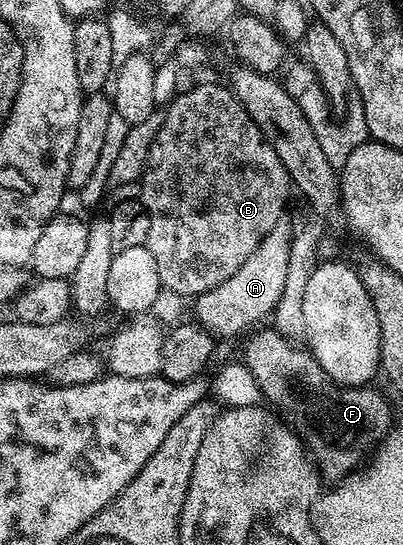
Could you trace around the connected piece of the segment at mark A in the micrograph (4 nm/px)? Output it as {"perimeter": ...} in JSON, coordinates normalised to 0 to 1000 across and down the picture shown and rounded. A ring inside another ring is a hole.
{"perimeter":[[[700,398],[690,411],[680,411],[650,448],[640,448],[640,455],[630,455],[620,470],[610,470],[610,484],[600,484],[600,492],[591,492],[581,506],[551,514],[551,521],[511,536],[484,541],[484,589],[519,613],[546,622],[576,620],[603,606],[623,607],[643,600],[653,593],[645,589],[653,583],[658,589],[685,567],[700,543],[700,528],[710,528],[710,490],[720,484],[720,448],[730,417],[715,406],[712,398]]]}

